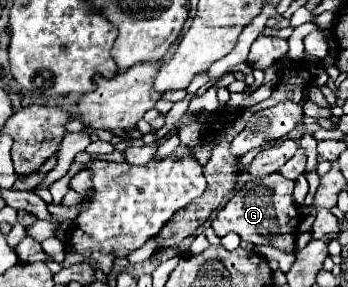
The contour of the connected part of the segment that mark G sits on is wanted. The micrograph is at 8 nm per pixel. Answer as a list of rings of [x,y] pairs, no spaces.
[[[280,173],[266,175],[262,179],[250,179],[212,219],[212,229],[224,237],[228,233],[238,233],[244,241],[254,245],[270,245],[280,251],[296,251],[294,237],[302,221],[300,207],[292,201],[294,181],[284,179]]]

